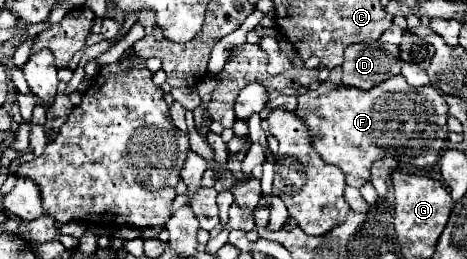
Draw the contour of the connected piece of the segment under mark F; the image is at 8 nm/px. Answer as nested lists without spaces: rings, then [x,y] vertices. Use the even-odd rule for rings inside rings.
[[[392,76],[386,82],[370,90],[350,88],[350,86],[334,84],[326,80],[316,90],[298,96],[296,114],[310,128],[314,150],[322,156],[322,160],[326,160],[326,164],[338,166],[346,176],[346,184],[356,186],[356,188],[360,188],[370,178],[370,166],[374,160],[380,160],[380,158],[408,156],[408,162],[420,168],[436,164],[440,158],[440,152],[444,150],[444,142],[448,136],[448,128],[446,128],[448,106],[442,94],[434,86],[410,88],[404,76]]]

